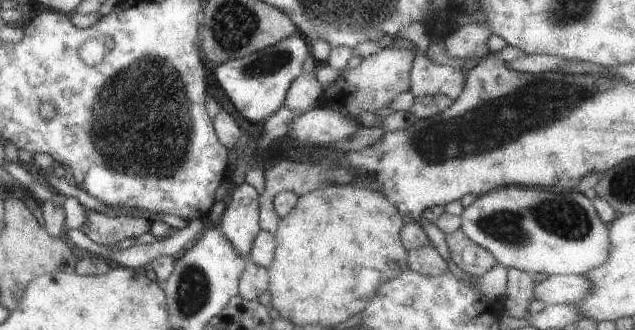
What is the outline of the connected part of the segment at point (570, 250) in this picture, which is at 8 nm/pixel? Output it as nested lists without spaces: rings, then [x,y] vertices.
[[[502,186],[479,195],[466,207],[460,218],[461,232],[472,242],[489,251],[505,269],[547,275],[584,275],[605,262],[609,254],[608,228],[597,216],[591,200],[574,189],[557,191],[549,188]]]

